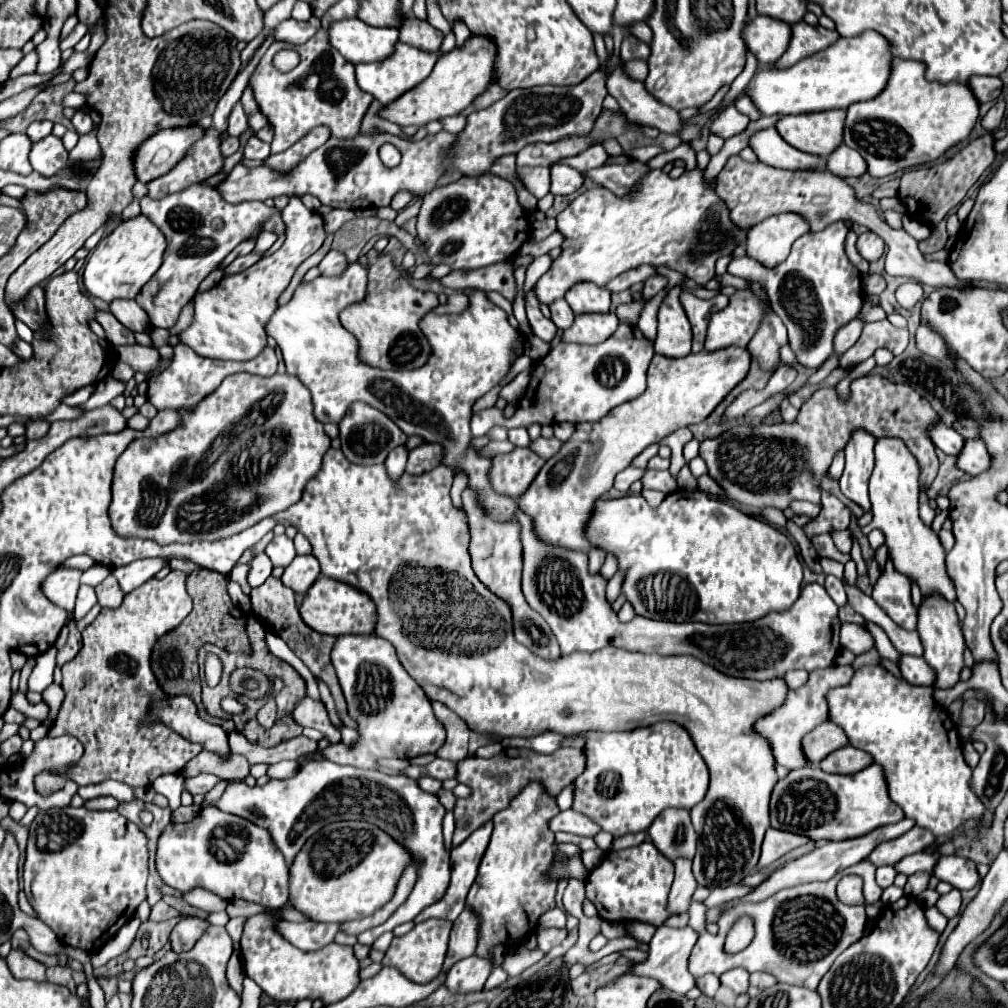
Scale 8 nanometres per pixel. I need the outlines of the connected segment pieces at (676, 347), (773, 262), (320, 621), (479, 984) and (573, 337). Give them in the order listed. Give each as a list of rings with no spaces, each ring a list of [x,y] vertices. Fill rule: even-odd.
[[[673,287],[659,309],[655,353],[665,357],[685,357],[691,353],[691,325],[679,295],[681,289]]]
[[[781,213],[755,225],[745,239],[747,257],[765,267],[777,267],[791,251],[795,239],[805,235],[805,221],[793,213]]]
[[[323,575],[305,593],[305,599],[299,607],[299,613],[301,613],[303,621],[313,631],[325,633],[325,635],[335,635],[335,637],[347,635],[347,633],[369,635],[369,633],[373,633],[375,621],[377,621],[375,605],[365,593],[361,593],[359,589],[353,589],[351,585],[339,583],[335,579],[327,579]]]
[[[471,955],[463,961],[457,961],[447,973],[445,987],[451,993],[475,993],[481,991],[487,977],[493,971],[493,961],[479,955]]]
[[[615,313],[607,315],[577,315],[573,325],[563,331],[561,341],[579,343],[579,345],[597,345],[607,341],[619,325]]]

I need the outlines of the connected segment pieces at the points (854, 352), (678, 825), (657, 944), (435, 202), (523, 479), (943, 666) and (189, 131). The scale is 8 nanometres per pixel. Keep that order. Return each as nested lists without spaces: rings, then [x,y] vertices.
[[[887,319],[877,323],[867,323],[859,341],[840,357],[839,366],[842,369],[853,369],[853,365],[869,359],[879,347],[889,349],[893,355],[901,355],[909,343],[909,331],[893,327]]]
[[[665,809],[657,821],[649,827],[649,837],[653,845],[669,859],[695,855],[697,835],[693,831],[687,809]]]
[[[689,925],[683,929],[677,929],[677,927],[657,929],[657,933],[653,935],[653,939],[649,943],[649,959],[645,963],[635,963],[631,973],[643,975],[643,977],[653,977],[653,979],[661,981],[667,989],[671,989],[679,995],[685,995],[691,987],[695,987],[695,977],[689,973],[687,963],[689,963],[689,955],[691,955],[691,949],[695,947],[697,939],[699,939],[699,933],[695,929],[691,929]]]
[[[479,175],[479,177],[461,177],[457,183],[447,187],[437,187],[423,197],[423,205],[417,217],[417,233],[421,243],[427,249],[431,263],[449,265],[451,269],[477,269],[497,261],[513,259],[513,265],[529,265],[533,257],[519,257],[519,247],[529,237],[529,223],[525,211],[517,203],[515,187],[511,181],[501,179],[497,175]]]
[[[517,447],[507,455],[497,455],[491,467],[491,483],[498,493],[519,497],[545,461],[531,449]]]
[[[929,597],[929,601],[923,599],[921,609],[919,609],[919,635],[925,647],[925,655],[923,659],[927,661],[927,665],[937,673],[933,687],[935,689],[949,689],[959,681],[959,673],[963,671],[965,663],[963,663],[963,651],[965,651],[965,641],[963,641],[963,633],[959,627],[959,617],[953,605],[941,601],[941,597]]]
[[[197,127],[157,131],[137,151],[137,157],[135,157],[137,179],[141,183],[149,183],[149,181],[169,173],[169,169],[173,169],[173,165],[177,165],[177,161],[181,161],[181,157],[185,157],[187,149],[201,135],[203,135],[203,131]]]

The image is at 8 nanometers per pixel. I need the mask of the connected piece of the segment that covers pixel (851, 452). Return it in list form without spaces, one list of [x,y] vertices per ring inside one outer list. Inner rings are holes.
[[[855,433],[845,447],[845,471],[839,479],[841,493],[855,501],[865,513],[871,511],[867,483],[873,471],[873,445],[875,439],[869,433]]]

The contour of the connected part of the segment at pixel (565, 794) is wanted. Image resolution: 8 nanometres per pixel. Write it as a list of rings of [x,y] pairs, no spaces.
[[[567,785],[559,795],[557,795],[557,805],[559,809],[569,809],[573,805],[573,791],[575,791],[575,785]]]

